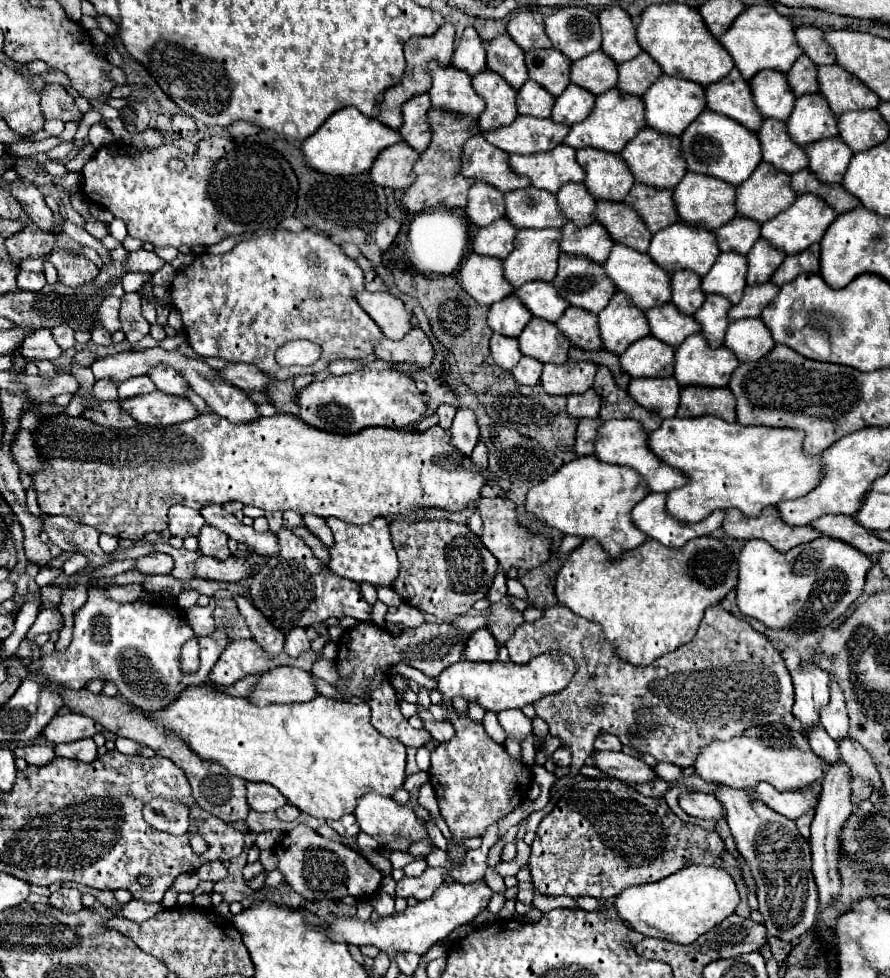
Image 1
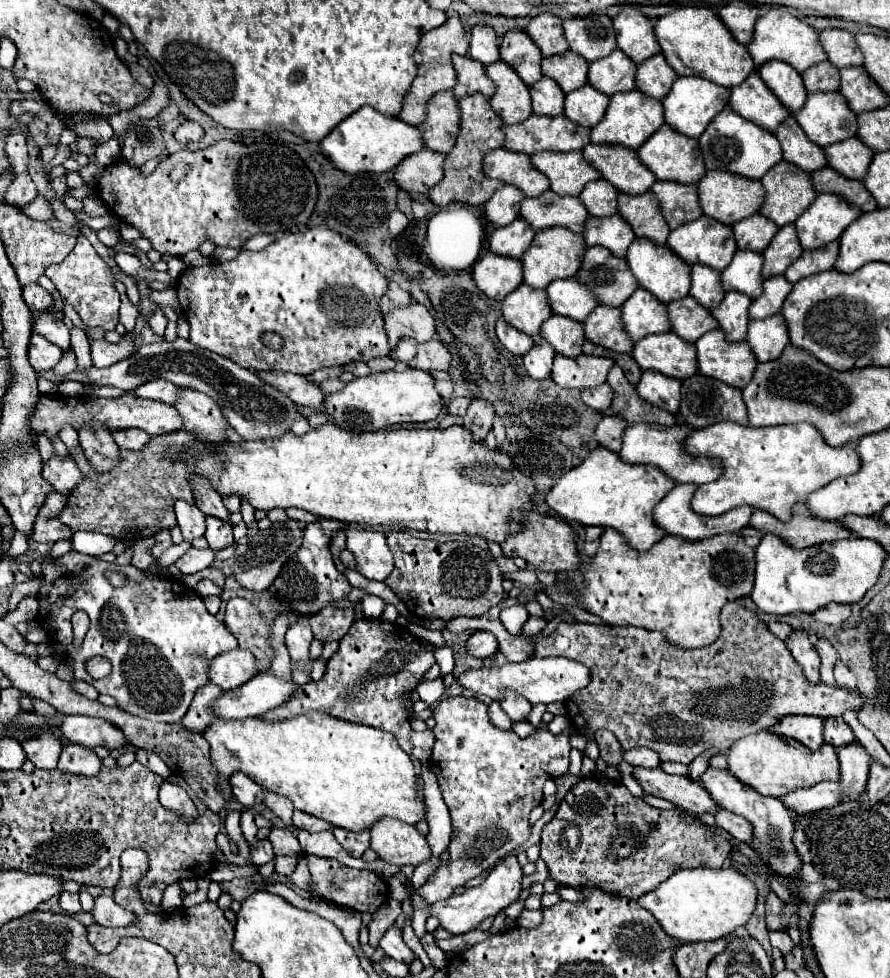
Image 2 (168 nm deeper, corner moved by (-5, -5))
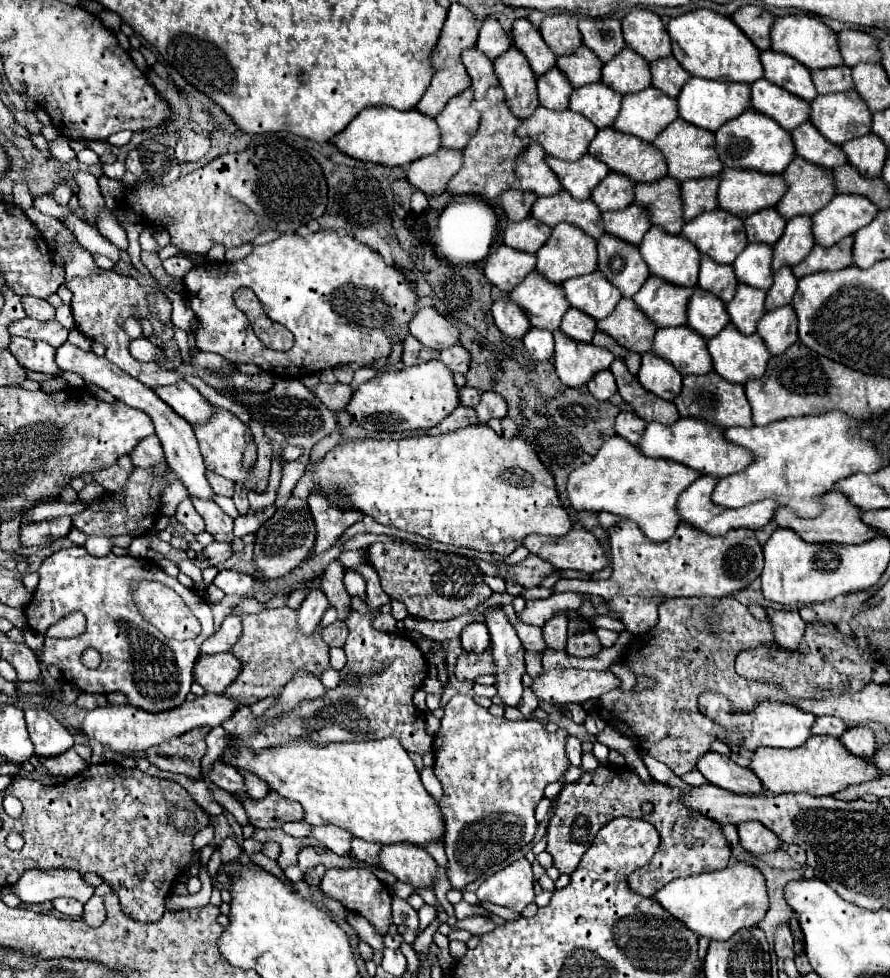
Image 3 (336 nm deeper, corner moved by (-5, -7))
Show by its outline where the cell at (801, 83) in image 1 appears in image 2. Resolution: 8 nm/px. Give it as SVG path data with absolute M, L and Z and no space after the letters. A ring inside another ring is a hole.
M819 62L803 72L803 82L809 94L813 92L833 92L839 90L841 78L839 70L829 62Z

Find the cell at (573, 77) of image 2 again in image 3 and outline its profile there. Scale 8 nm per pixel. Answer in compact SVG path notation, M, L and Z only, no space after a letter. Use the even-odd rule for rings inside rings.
M581 46L573 54L559 56L557 58L557 68L567 76L569 84L573 88L581 88L585 84L593 84L601 80L601 66L603 62L589 52L589 48Z

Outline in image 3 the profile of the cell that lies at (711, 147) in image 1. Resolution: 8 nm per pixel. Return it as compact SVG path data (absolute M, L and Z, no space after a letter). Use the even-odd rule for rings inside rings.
M745 110L741 116L725 122L717 132L717 156L723 166L727 168L747 168L747 170L757 170L763 174L781 174L787 164L795 158L793 152L793 142L789 140L789 132L781 130L771 118L755 112L755 110Z

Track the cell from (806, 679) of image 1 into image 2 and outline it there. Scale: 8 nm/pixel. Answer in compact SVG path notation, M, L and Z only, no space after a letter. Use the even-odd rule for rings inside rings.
M793 630L793 634L787 638L787 648L791 650L797 664L805 670L807 680L809 682L821 682L819 680L821 658L809 640L809 634L805 630Z

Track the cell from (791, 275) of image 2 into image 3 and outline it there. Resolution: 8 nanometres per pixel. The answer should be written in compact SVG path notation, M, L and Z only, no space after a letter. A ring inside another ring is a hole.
M847 236L829 248L815 246L801 264L793 266L795 278L799 280L807 274L827 272L827 270L843 270L843 268L851 266L853 264L851 262L851 246L853 246L853 236Z

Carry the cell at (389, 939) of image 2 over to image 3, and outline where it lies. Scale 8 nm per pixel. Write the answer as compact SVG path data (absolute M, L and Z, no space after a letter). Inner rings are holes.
M349 912L347 922L355 928L355 932L357 932L357 936L359 936L361 940L365 940L367 944L371 944L375 950L385 950L383 936L381 936L381 934L379 934L379 932L377 932L377 930L363 918L363 916Z

